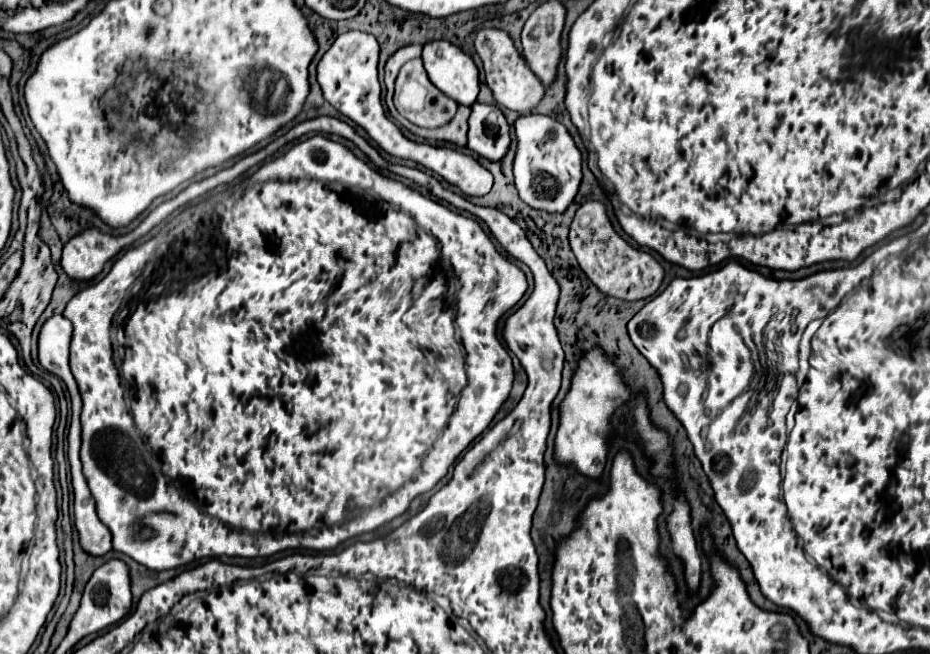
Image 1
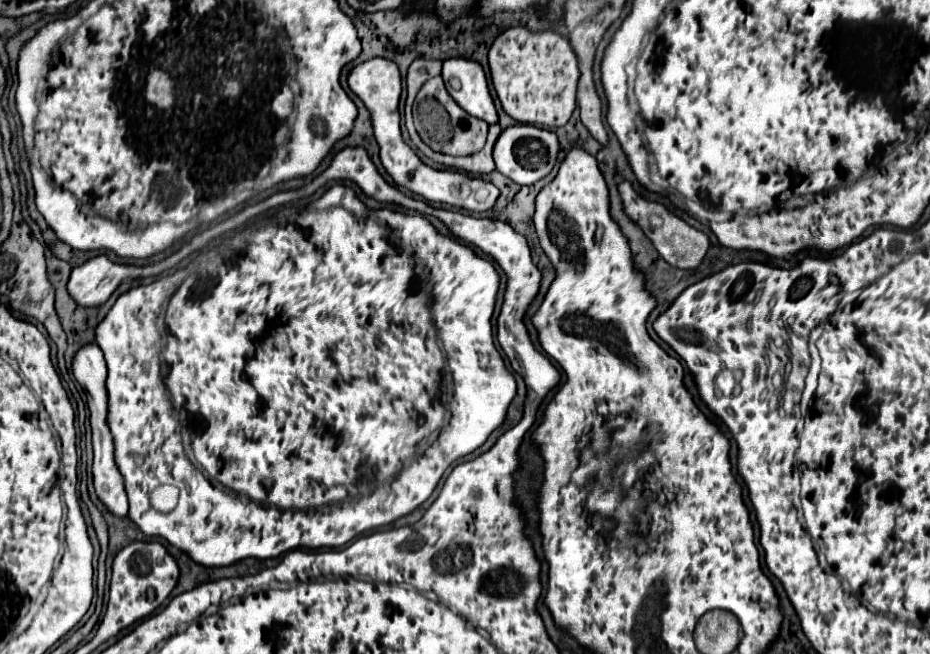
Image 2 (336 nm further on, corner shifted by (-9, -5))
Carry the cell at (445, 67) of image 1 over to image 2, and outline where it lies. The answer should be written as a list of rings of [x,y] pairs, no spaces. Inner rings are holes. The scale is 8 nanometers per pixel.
[[[452,57],[442,65],[442,79],[450,97],[470,115],[484,119],[486,123],[496,123],[496,107],[488,91],[488,79],[478,61]]]

